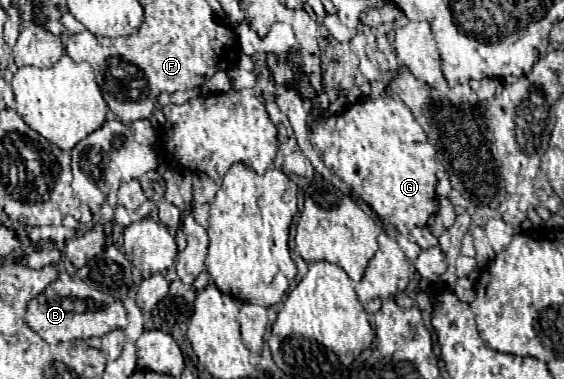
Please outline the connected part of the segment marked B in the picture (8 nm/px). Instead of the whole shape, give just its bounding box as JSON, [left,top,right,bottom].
[26,273,128,345]

